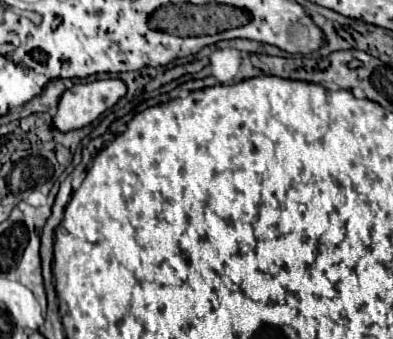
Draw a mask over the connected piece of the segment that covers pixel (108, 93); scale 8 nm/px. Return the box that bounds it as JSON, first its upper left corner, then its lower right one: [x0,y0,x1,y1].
[51,78,125,132]

